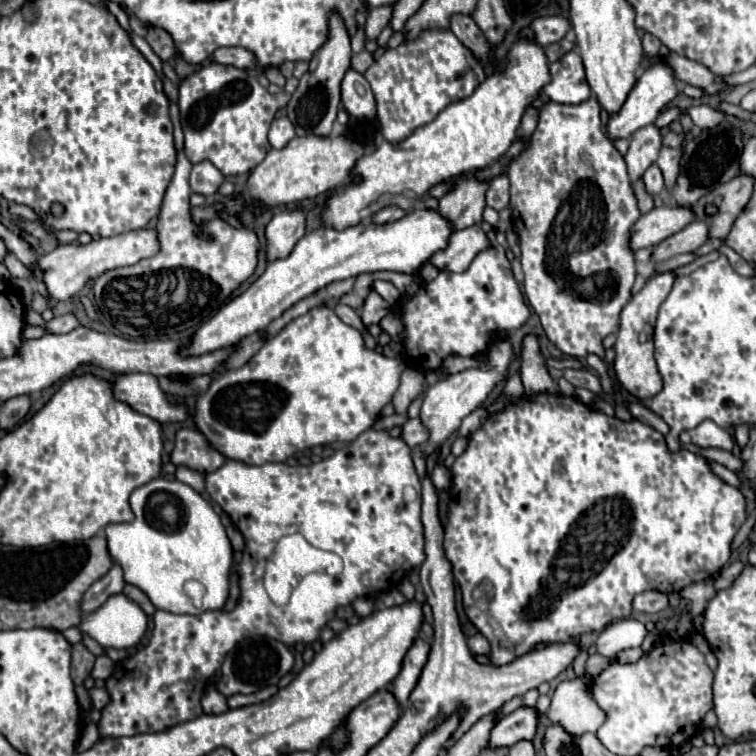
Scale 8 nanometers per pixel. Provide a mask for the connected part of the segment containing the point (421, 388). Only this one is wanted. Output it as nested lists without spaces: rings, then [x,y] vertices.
[[[406,369],[400,377],[400,387],[392,399],[396,413],[406,413],[412,399],[416,399],[418,395],[424,395],[424,393],[426,393],[426,385],[424,385],[422,373],[416,369]]]

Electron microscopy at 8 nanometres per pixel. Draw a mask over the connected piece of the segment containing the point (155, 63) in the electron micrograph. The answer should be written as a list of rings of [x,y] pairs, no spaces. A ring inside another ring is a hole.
[[[129,33],[133,45],[144,55],[147,61],[154,67],[158,76],[163,79],[164,75],[162,72],[162,61],[153,52],[152,48],[145,40],[145,38],[135,35],[134,33]]]

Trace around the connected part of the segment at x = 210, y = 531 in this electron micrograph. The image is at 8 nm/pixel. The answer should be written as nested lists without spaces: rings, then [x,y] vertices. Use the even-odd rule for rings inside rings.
[[[160,477],[134,489],[130,503],[134,521],[104,529],[112,559],[124,569],[124,581],[142,589],[156,609],[168,613],[198,615],[200,611],[222,609],[230,597],[232,545],[212,505],[190,485]],[[186,581],[200,581],[206,587],[206,601],[200,611],[184,595]]]

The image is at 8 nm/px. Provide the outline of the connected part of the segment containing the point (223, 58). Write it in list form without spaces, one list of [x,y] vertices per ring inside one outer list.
[[[224,47],[224,49],[216,49],[212,53],[212,59],[216,63],[222,65],[234,65],[238,69],[246,69],[246,67],[256,67],[254,63],[254,55],[242,47]]]

